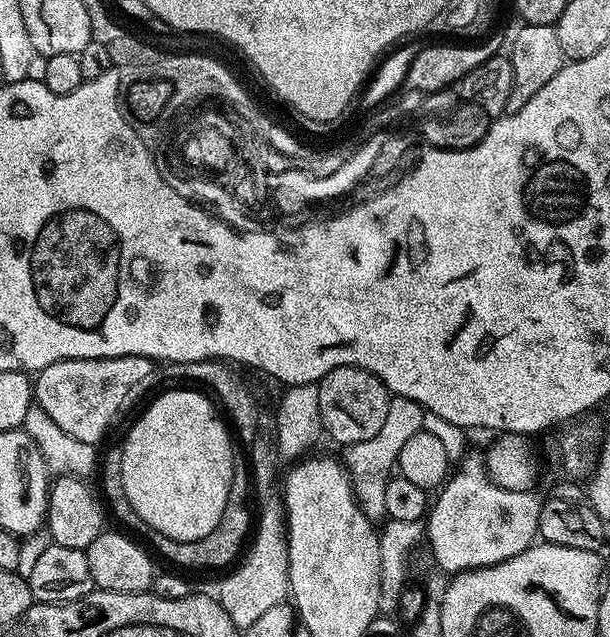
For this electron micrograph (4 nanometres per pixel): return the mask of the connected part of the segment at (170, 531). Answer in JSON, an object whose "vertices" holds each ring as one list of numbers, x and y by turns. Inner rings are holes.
{"vertices":[[193,387,177,388,181,389,169,389,159,394,146,407,145,414,130,427,125,445,120,446,123,491,127,491,131,507,135,507,135,515,139,515,152,532,176,541,198,541,211,535,211,531,219,527,219,519,223,519,233,478,234,438,218,406,204,392]]}

